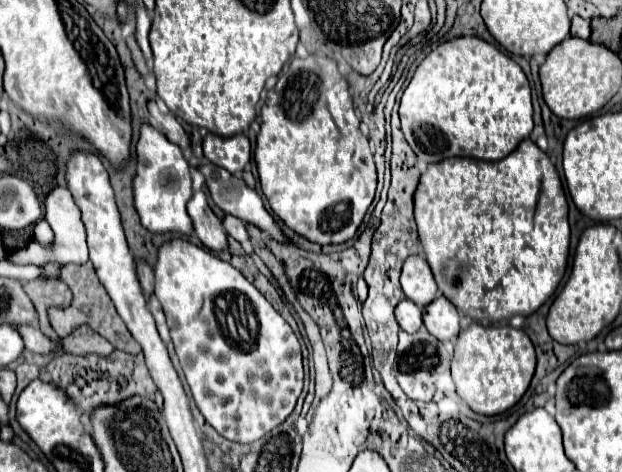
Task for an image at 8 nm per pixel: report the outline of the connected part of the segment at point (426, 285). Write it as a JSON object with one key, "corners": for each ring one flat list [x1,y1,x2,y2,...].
{"corners":[[419,254,409,256,401,270,401,288,409,300,413,300,421,310,435,300,437,284,433,280,427,260]]}

